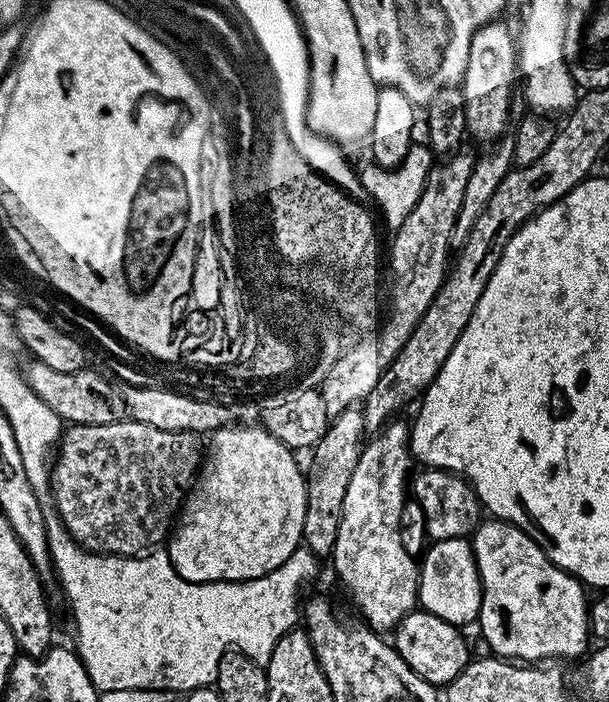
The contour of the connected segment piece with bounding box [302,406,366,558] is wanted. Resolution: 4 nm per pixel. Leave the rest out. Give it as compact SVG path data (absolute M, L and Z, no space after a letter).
M353 406L342 410L342 414L336 416L322 438L311 449L312 465L306 468L306 483L308 493L306 494L306 522L304 523L303 547L306 547L317 556L317 558L331 557L334 550L334 542L338 538L338 522L342 518L342 502L346 498L346 485L350 482L350 474L354 474L354 466L358 466L361 449L366 443L364 431L364 413L359 407Z

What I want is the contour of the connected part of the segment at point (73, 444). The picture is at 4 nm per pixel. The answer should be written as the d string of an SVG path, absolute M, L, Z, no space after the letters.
M131 418L115 420L109 424L74 424L63 433L59 441L58 449L60 453L55 453L55 464L118 464L112 466L112 474L108 470L104 472L106 480L94 480L90 490L84 486L82 496L78 496L78 502L74 502L72 508L56 508L66 526L66 530L79 542L80 547L88 552L100 552L103 556L142 556L153 550L159 549L167 541L174 528L174 521L183 505L184 497L188 495L198 473L202 467L202 456L200 460L200 440L201 437L195 432L175 432L174 430L158 430L158 426L146 426L142 422Z

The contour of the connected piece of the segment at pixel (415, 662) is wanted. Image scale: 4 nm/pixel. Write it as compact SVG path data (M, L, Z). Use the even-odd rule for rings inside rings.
M413 610L402 618L402 622L394 630L394 647L396 652L402 656L407 666L414 673L420 675L426 682L435 686L446 686L467 666L470 653L468 644L459 627L434 614L423 610Z

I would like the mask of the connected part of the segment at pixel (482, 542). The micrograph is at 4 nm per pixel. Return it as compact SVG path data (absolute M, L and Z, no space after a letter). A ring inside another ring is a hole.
M481 519L470 543L480 575L478 625L497 657L513 662L556 662L585 655L584 647L590 641L590 600L584 597L585 585L569 572L563 572L523 530L506 520Z

